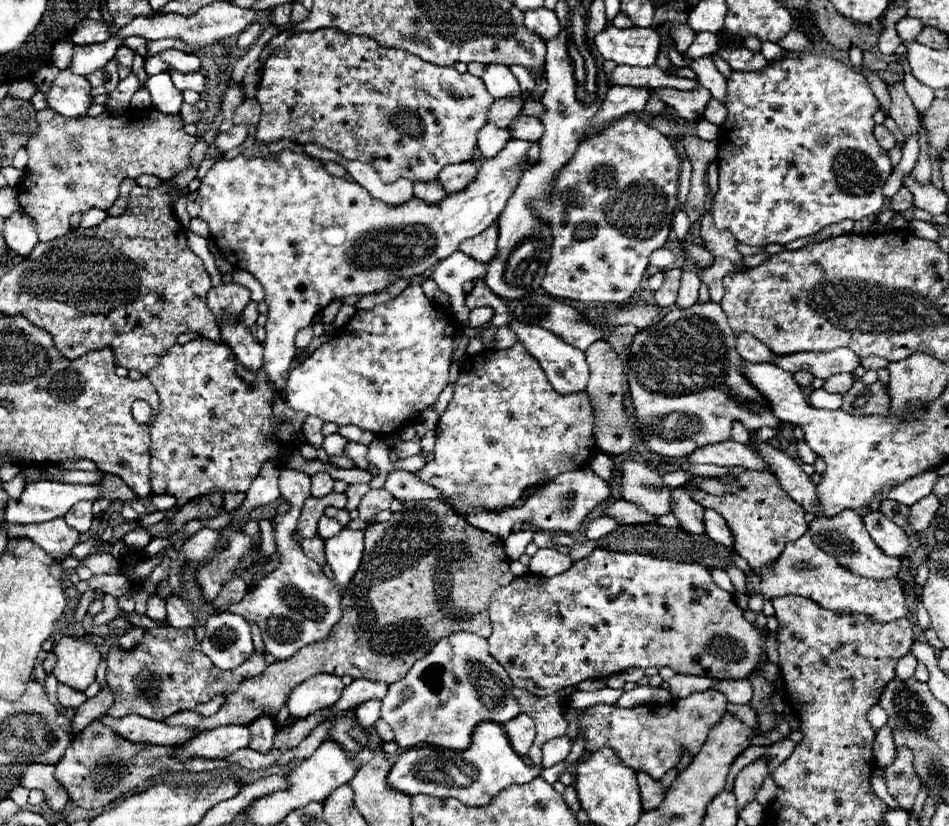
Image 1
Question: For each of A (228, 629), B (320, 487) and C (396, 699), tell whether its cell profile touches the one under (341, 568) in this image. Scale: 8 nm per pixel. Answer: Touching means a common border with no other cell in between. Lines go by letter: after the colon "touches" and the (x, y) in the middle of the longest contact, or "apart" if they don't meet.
A: apart
B: apart
C: apart

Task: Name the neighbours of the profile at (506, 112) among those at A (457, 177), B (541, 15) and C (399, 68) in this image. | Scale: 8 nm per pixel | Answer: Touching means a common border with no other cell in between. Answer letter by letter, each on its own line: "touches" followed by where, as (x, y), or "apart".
A: apart
B: apart
C: touches (489, 109)

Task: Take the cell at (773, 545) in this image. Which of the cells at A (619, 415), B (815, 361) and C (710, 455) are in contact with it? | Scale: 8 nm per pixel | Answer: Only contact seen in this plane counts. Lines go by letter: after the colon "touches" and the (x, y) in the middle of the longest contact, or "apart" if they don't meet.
A: apart
B: apart
C: touches (757, 470)

